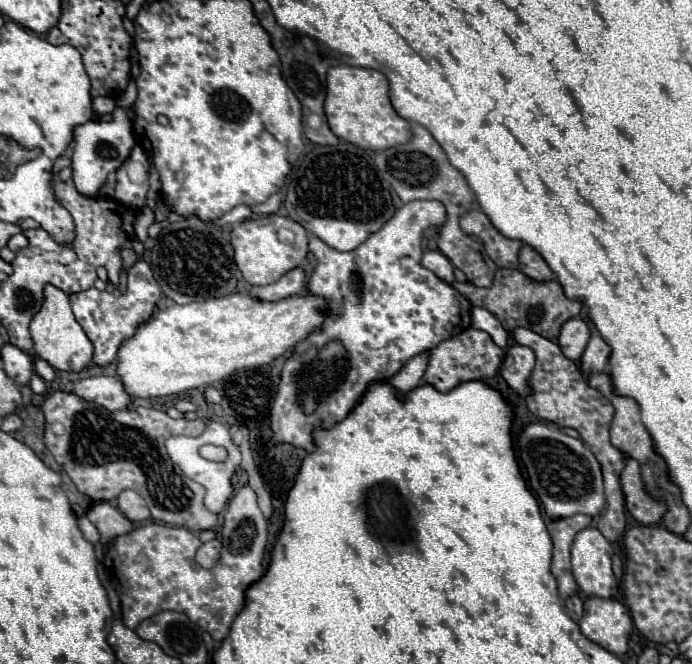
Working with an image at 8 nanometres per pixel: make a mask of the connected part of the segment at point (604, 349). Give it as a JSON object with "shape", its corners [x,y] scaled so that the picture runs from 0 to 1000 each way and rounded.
{"shape":[[[857,505],[842,529],[840,538],[840,559],[845,565],[857,565],[857,562],[871,562],[877,556],[877,544],[880,544],[880,520],[866,508]]]}

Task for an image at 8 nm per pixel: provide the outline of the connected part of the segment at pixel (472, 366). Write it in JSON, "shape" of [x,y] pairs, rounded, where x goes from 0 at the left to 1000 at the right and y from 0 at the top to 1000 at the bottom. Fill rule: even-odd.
{"shape":[[[678,492],[669,502],[663,502],[660,508],[652,508],[620,529],[620,550],[611,565],[611,574],[640,592],[652,589],[655,583],[660,583],[672,574],[701,574],[718,562],[727,535],[730,535],[730,529],[724,523],[718,523],[701,498]]]}

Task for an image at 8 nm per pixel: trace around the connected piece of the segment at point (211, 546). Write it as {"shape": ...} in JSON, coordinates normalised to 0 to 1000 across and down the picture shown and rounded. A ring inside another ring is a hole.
{"shape":[[[311,812],[311,815],[293,818],[293,821],[285,827],[282,845],[285,845],[290,854],[305,857],[308,851],[314,851],[316,836],[319,836],[319,815],[316,815],[316,812]]]}

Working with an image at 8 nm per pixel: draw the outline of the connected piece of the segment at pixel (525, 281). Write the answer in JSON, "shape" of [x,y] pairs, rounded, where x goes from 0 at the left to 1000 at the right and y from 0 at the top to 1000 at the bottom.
{"shape":[[[718,405],[712,429],[707,435],[692,435],[692,432],[684,432],[681,426],[663,426],[663,423],[658,423],[655,432],[669,447],[675,447],[681,459],[701,462],[715,480],[721,480],[730,498],[741,498],[744,492],[759,492],[796,514],[805,514],[811,489],[834,477],[840,468],[840,456],[819,450],[805,423],[776,426],[776,423],[767,423],[764,417],[756,417],[750,405]]]}

